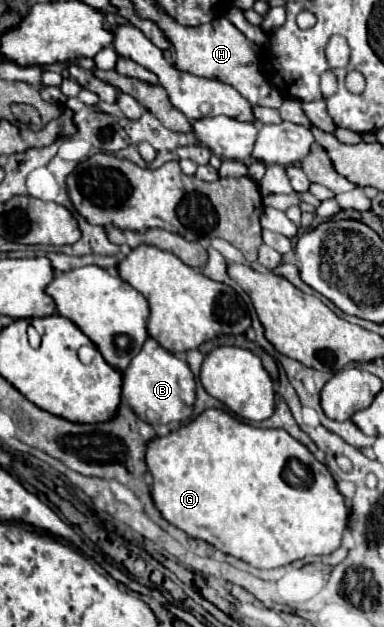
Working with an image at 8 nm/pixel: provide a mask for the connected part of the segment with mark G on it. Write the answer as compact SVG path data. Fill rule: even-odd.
M205 410L203 414L199 414L193 421L183 424L179 430L167 434L167 436L159 436L155 440L151 440L147 444L147 454L145 454L149 472L153 476L153 486L151 486L151 496L155 506L161 510L163 518L167 522L171 522L173 526L181 528L183 532L187 532L187 536L191 538L199 538L209 542L211 546L215 546L217 550L231 554L239 560L245 560L247 564L255 566L255 568L279 568L279 566L287 566L295 560L301 560L305 556L325 556L335 552L341 546L341 538L345 528L349 526L349 516L351 510L345 504L343 494L337 490L335 478L329 472L329 468L321 462L317 462L317 458L309 452L309 448L305 444L301 444L299 440L295 440L291 434L283 432L283 430L273 430L273 428L255 428L251 424L245 424L237 418L233 418L231 414L227 414L225 410Z

